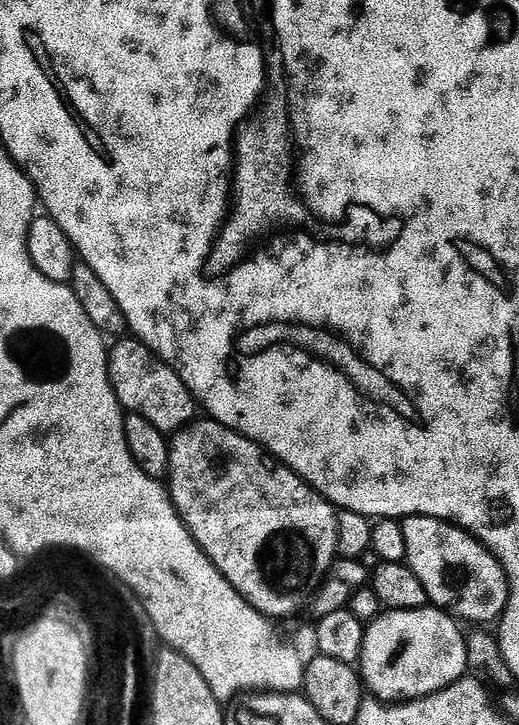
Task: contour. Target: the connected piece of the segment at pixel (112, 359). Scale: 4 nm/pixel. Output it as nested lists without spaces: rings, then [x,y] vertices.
[[[120,338],[115,342],[108,353],[108,377],[125,413],[142,414],[146,422],[158,426],[165,434],[175,434],[197,419],[198,405],[192,391],[165,360],[154,355],[141,340]]]

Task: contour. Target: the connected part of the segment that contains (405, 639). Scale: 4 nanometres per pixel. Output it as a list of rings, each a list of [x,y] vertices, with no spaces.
[[[431,606],[413,612],[381,611],[364,630],[358,671],[365,689],[381,702],[407,702],[465,679],[467,639],[459,627],[448,613]]]

